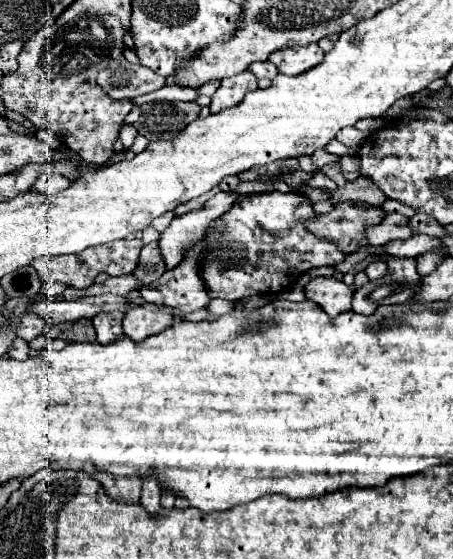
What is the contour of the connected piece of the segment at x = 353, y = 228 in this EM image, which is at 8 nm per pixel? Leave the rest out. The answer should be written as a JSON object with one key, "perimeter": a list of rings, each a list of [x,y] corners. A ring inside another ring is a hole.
{"perimeter":[[[339,202],[331,212],[317,214],[313,220],[307,220],[305,228],[321,240],[337,242],[337,248],[349,256],[359,250],[367,250],[365,228],[371,224],[381,224],[385,218],[381,206],[361,202],[361,206],[351,202]]]}

